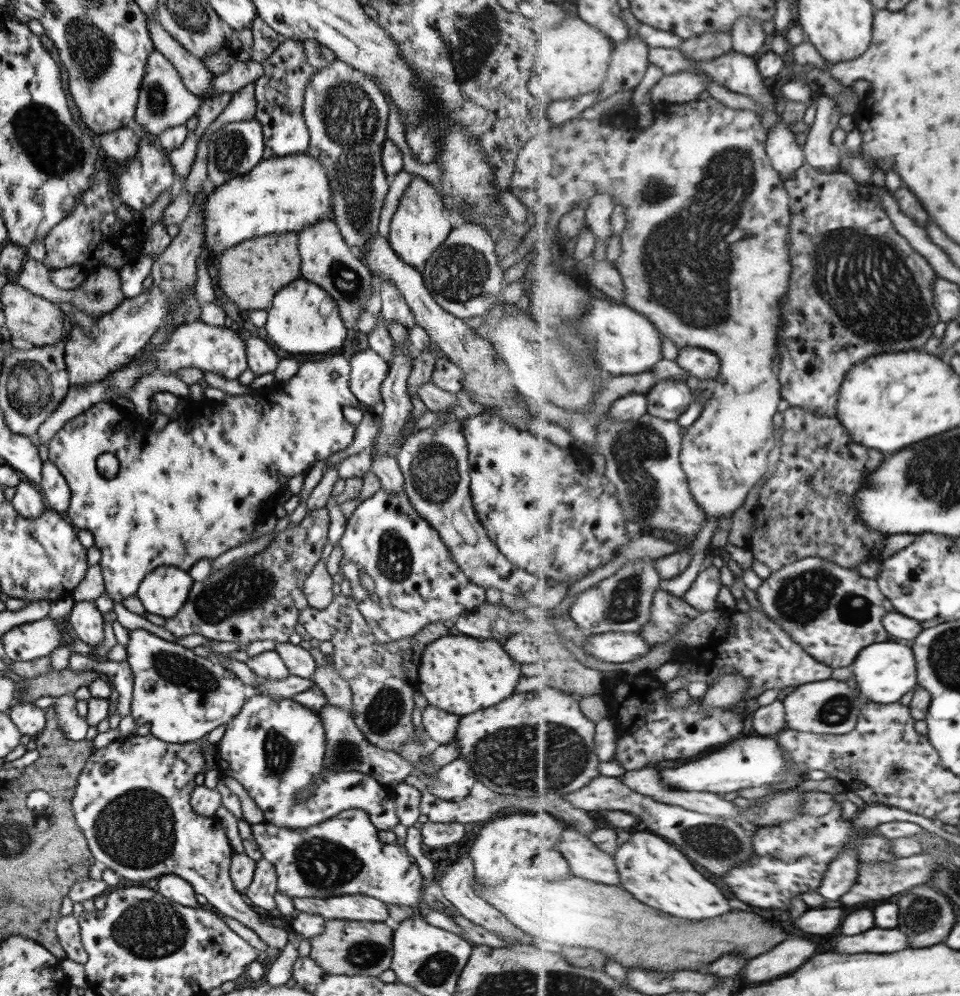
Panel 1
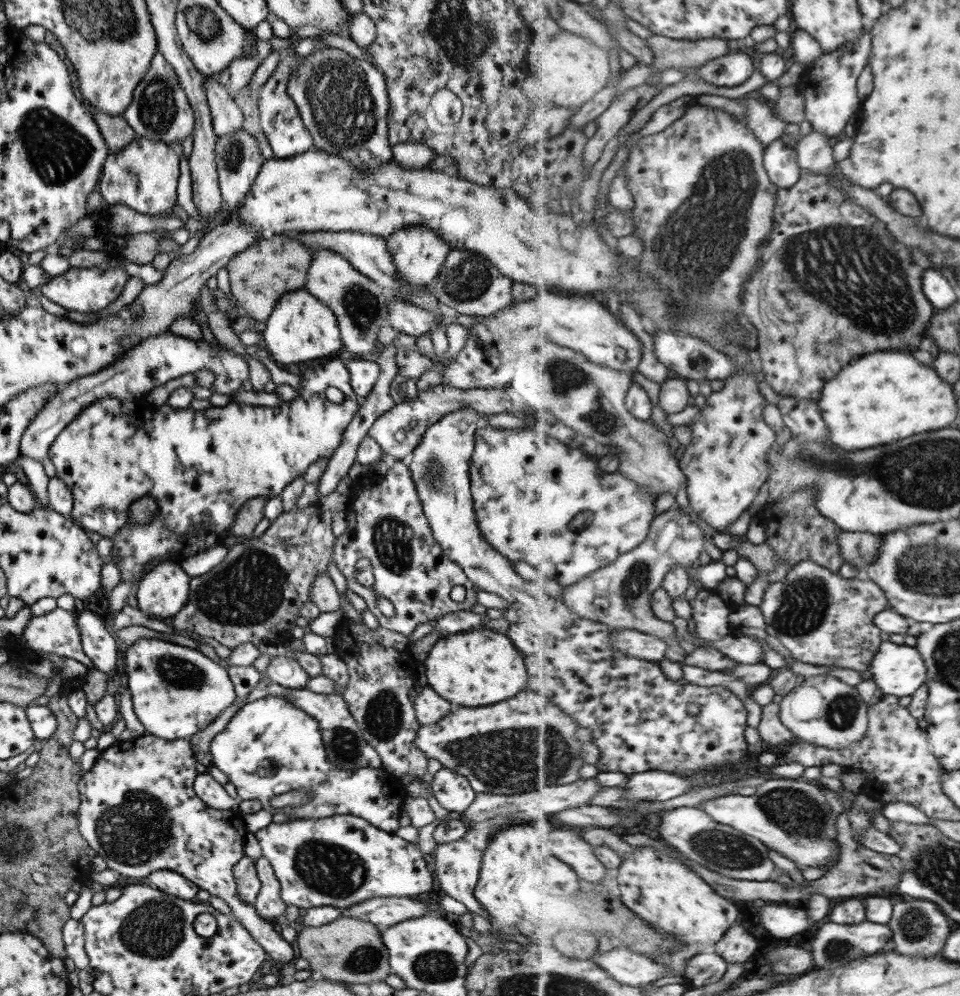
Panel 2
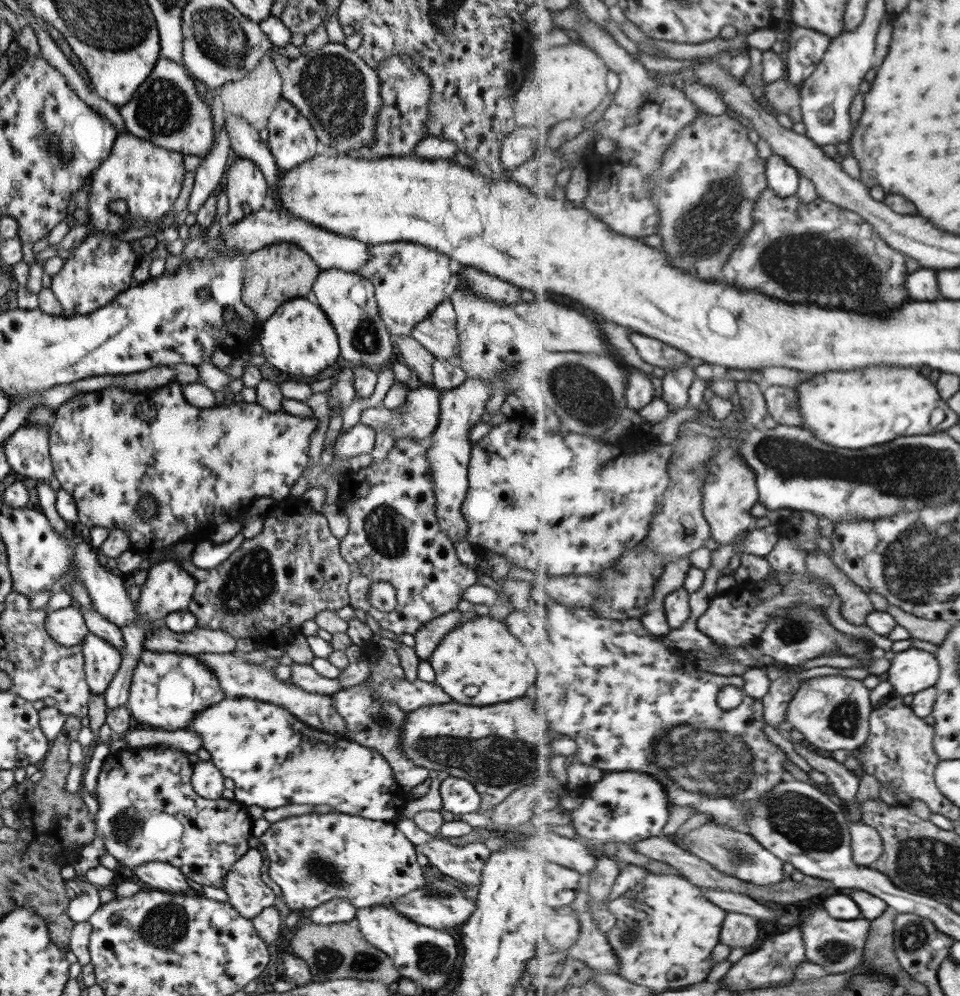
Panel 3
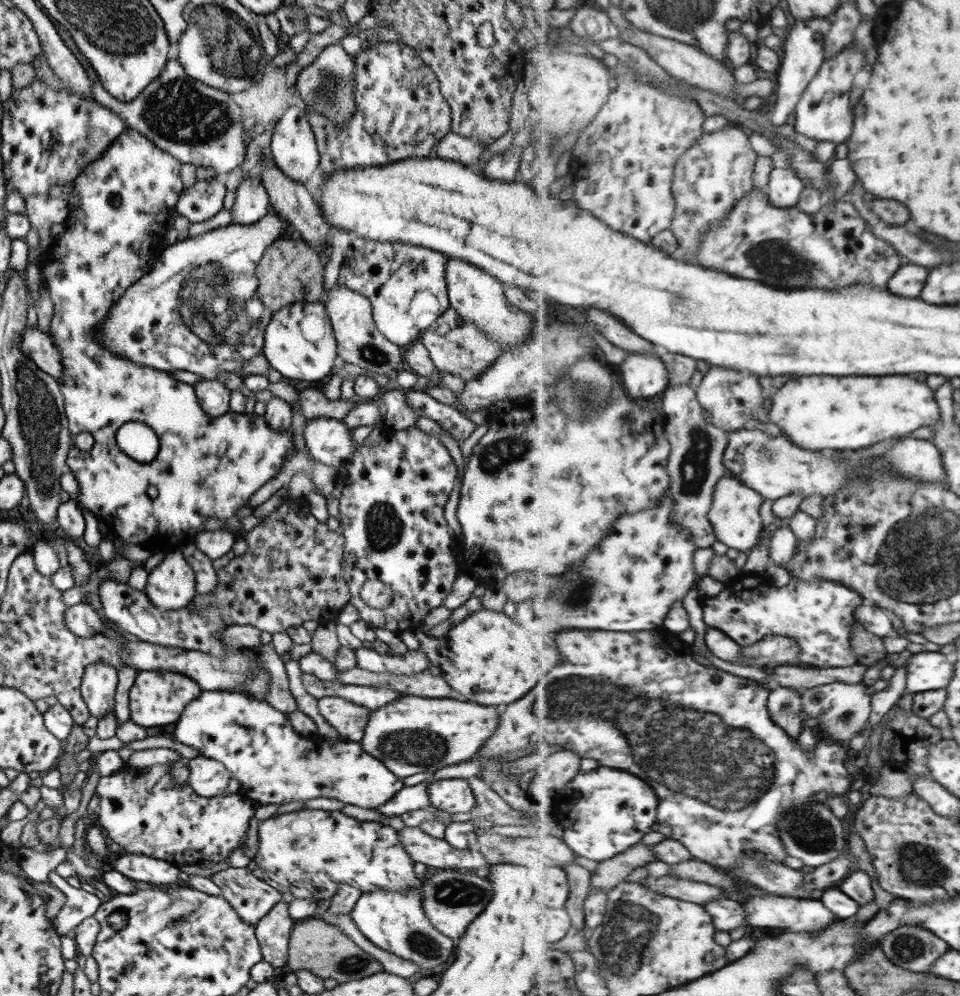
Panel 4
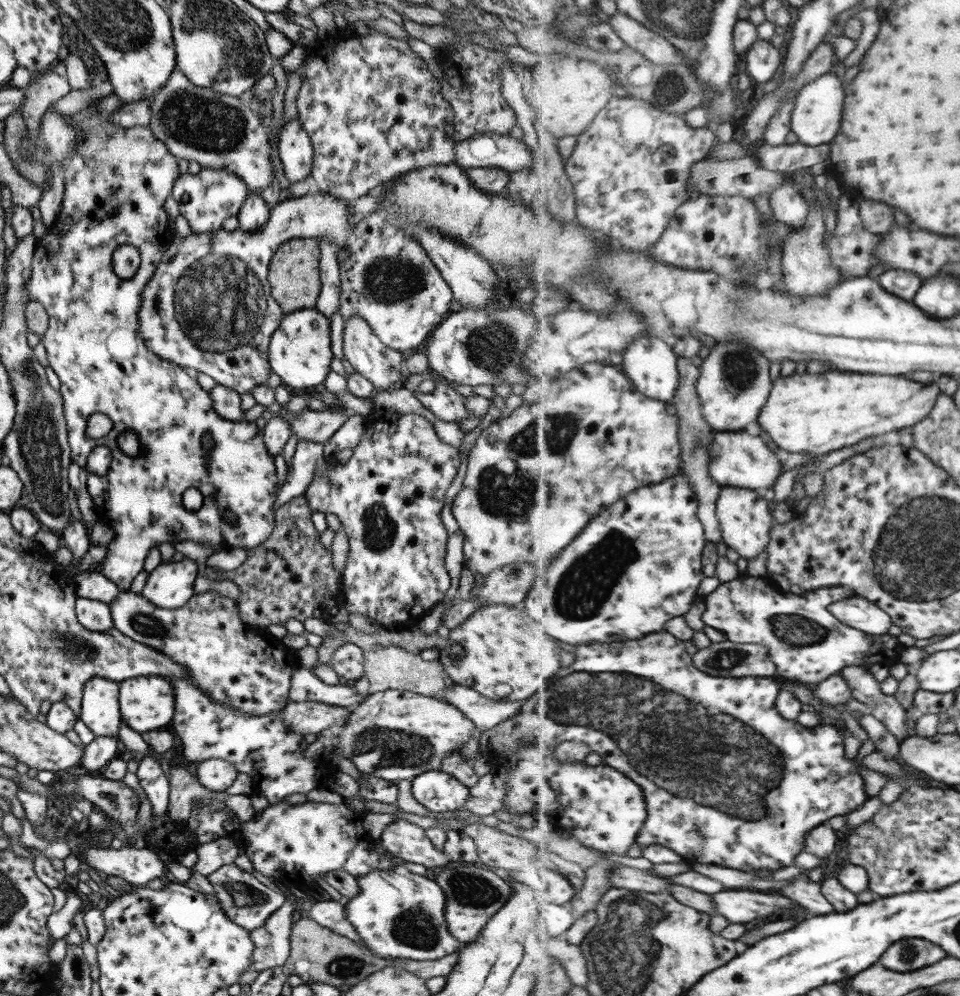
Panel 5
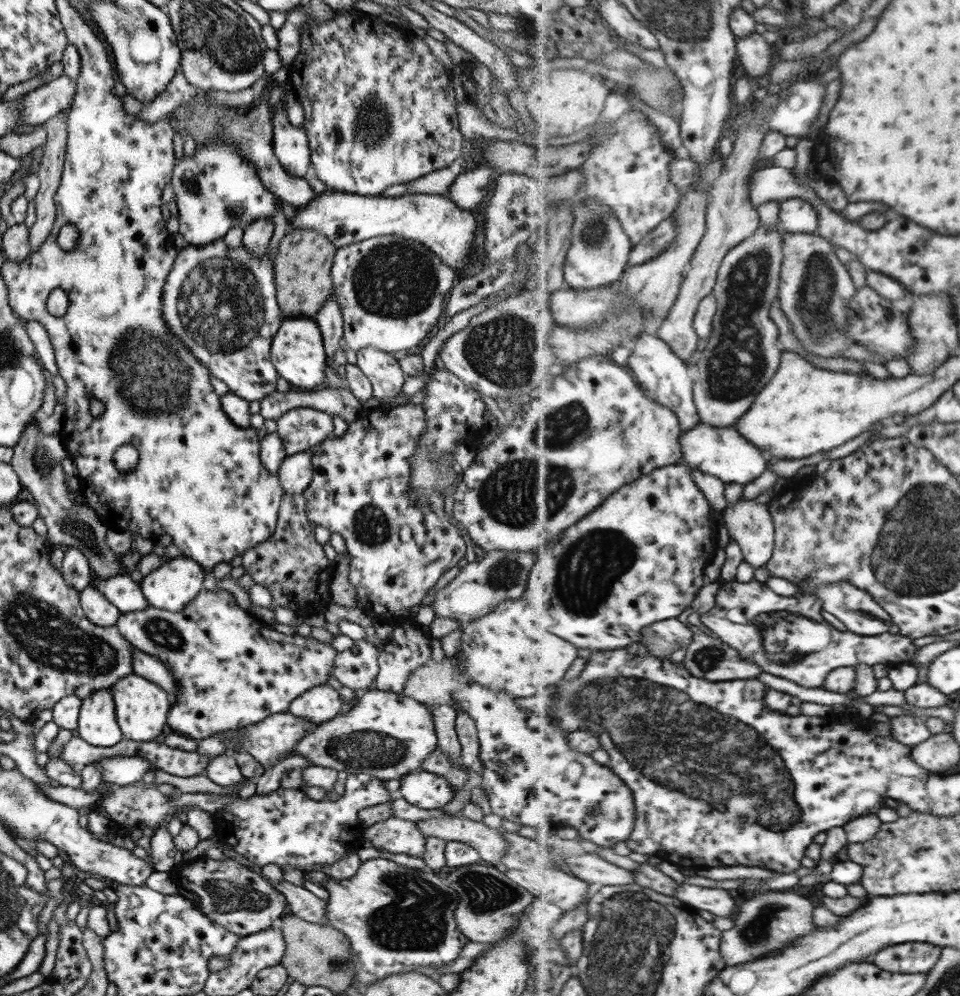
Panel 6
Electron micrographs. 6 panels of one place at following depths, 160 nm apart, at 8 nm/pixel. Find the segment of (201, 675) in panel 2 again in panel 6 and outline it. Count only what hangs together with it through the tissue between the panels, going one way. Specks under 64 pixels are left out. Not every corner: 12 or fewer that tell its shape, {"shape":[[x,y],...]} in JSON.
{"shape":[[131,673],[109,690],[123,738],[155,741],[171,706],[162,688]]}

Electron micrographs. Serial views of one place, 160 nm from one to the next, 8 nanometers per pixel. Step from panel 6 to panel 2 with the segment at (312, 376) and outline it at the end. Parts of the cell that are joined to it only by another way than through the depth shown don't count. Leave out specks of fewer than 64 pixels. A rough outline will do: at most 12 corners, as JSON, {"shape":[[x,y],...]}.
{"shape":[[304,288],[285,292],[262,346],[279,365],[342,347],[335,315]]}

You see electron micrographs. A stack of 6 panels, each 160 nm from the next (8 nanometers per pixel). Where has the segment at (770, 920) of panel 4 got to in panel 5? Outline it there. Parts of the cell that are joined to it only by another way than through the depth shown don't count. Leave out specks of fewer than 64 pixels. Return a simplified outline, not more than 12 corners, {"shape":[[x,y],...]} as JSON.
{"shape":[[724,888],[716,914],[729,923],[807,912],[781,894]]}

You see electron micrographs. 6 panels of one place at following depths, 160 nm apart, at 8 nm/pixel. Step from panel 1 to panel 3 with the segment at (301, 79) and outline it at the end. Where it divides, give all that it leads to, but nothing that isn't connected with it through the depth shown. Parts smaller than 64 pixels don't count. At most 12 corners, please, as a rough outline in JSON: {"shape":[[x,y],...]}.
{"shape":[[287,100],[267,117],[281,171],[315,155],[315,133]]}

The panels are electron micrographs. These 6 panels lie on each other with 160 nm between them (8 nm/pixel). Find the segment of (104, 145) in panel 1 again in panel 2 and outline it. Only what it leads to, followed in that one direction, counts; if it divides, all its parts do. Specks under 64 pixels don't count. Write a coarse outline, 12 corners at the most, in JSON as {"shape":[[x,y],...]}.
{"shape":[[90,108],[109,149],[121,150],[135,137],[121,115]]}

